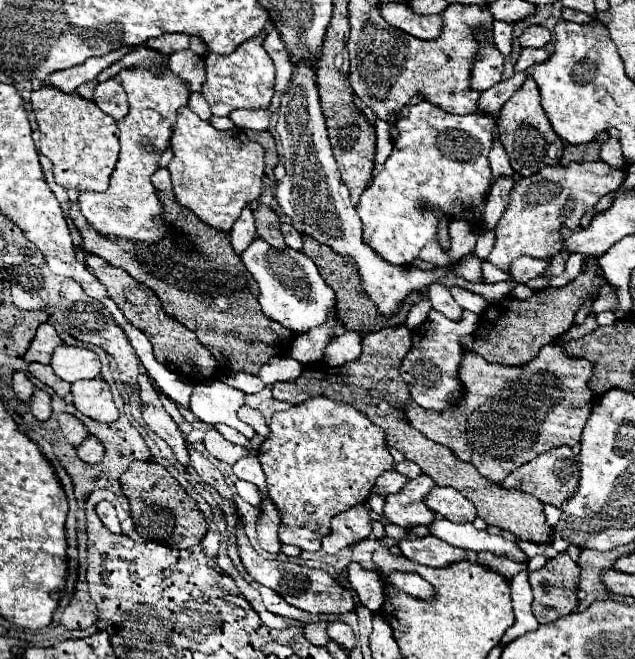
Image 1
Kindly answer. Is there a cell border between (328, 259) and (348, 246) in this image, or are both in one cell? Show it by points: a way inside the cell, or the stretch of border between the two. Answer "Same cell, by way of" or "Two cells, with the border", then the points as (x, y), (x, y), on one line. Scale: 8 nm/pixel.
Two cells, with the border (312, 237), (318, 242), (329, 246), (329, 249), (334, 250), (342, 258), (348, 258), (349, 261), (352, 261), (358, 273)

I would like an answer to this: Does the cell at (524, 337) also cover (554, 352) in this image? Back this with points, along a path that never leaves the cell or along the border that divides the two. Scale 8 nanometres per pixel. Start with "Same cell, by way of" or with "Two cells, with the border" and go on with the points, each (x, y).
Two cells, with the border (495, 364), (502, 366), (526, 364), (526, 362), (533, 360), (538, 355), (540, 348), (548, 345), (552, 340), (555, 340), (575, 325)

